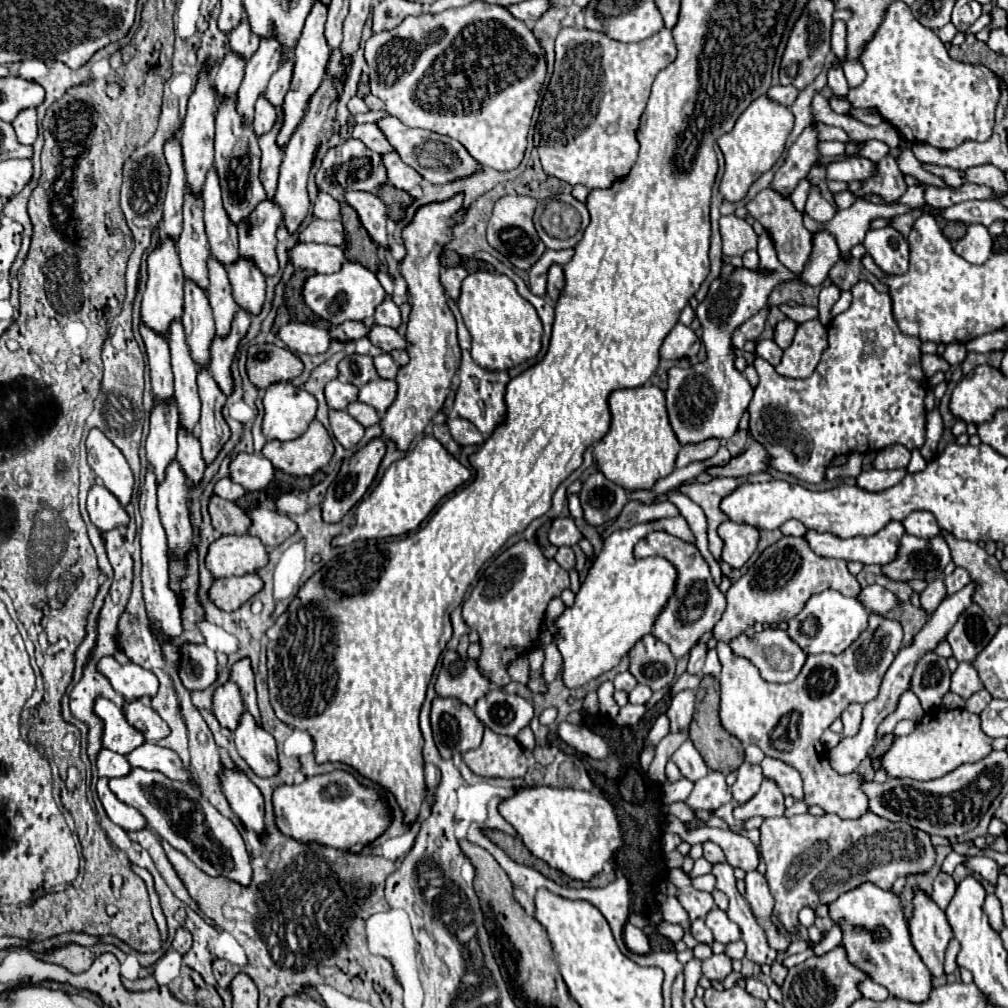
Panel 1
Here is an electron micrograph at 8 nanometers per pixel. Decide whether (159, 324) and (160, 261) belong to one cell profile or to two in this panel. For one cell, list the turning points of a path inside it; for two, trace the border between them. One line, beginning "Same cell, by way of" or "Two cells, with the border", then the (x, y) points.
Same cell, by way of (159, 312)

